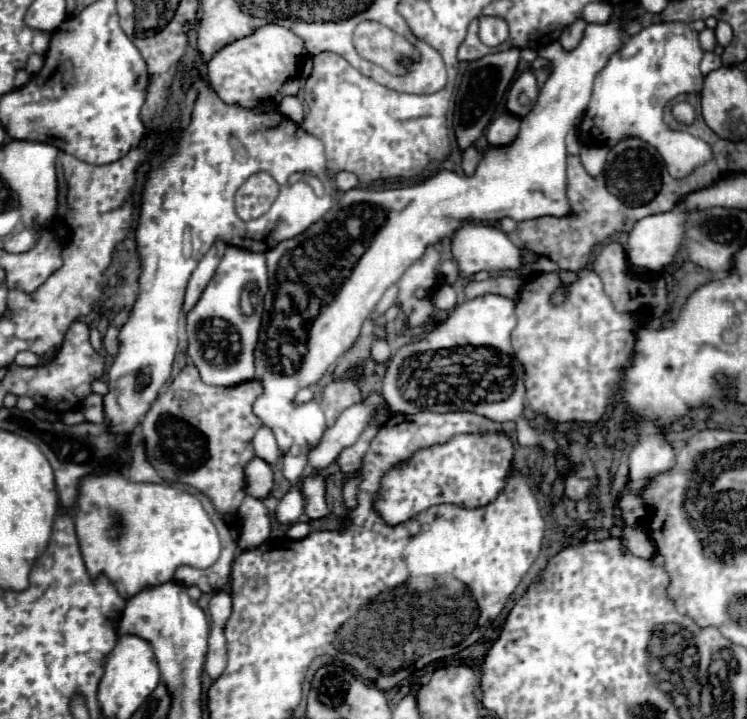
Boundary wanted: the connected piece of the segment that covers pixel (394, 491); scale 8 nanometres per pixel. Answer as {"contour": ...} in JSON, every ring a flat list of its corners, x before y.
{"contour":[[492,432,492,434,458,434,446,444,430,446,430,448,416,452,404,466,390,470,382,480,382,496,376,502,378,512,382,514,382,518,388,524,400,524,400,522,414,518,418,512,422,512,434,504,450,502,450,504,464,506,464,508,486,506,504,488,512,458,514,458,514,448,506,434,496,434,496,432]]}

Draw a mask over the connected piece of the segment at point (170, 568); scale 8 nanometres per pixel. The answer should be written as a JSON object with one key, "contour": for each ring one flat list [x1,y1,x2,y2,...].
{"contour":[[124,470,90,474,82,478,80,498,76,504,76,534,88,574,92,578,98,574,106,574,124,598,138,594,146,586,170,582,178,566,192,566,204,570,212,566,220,556,220,536,196,496,166,482,130,482]]}

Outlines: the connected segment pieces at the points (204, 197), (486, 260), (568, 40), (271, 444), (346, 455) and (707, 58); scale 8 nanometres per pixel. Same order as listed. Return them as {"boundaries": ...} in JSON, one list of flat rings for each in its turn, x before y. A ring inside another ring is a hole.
{"boundaries":[[[194,82,194,88,198,92,198,98,192,108,190,124,186,130,182,130,182,136,178,140,166,142,166,146,174,150,172,154,164,150,152,158,154,168,144,188,140,222,136,230,136,242,142,258,140,294,132,308,130,320,120,330,120,352,108,370,110,392,104,396,106,420,112,424,114,432,122,434,132,434,138,428,142,416,148,412,170,378,178,346,178,328,182,318,186,282,198,266,200,258,214,246,214,242,222,240,228,246,236,246,242,250,268,252,272,246,308,230,312,222,318,222,332,208,332,200,318,198,310,186,288,186,288,176,294,172,310,172,318,176,322,184,328,184,324,146,318,138,310,136,306,130,302,130,298,124,276,110,252,112,240,106,228,106,218,98,216,92,210,90,208,84],[256,172,268,172,280,184,280,198,266,214,256,218,256,222,244,222,234,210,234,194]],[[464,222,464,226,460,226,460,230,456,230,456,234,452,234,450,250,452,250,452,256,458,264,460,276,472,276,480,270,486,270,486,272,504,272,504,270,520,272,526,266,524,252,518,246,514,246,508,240,506,232,502,232,498,226]],[[576,20,572,26,568,26,564,30,564,34,560,34,560,38,558,38,558,42,562,44,562,48,564,50,574,50,580,44,580,40,582,40,584,28,586,28,584,20]],[[262,426,256,436,252,438,252,446,258,458,264,458,264,462,268,462,270,466,276,466,280,460,280,448,276,444,276,438,272,434,270,428]],[[362,436,362,438,358,438,356,444,344,448,344,450,340,452,340,456,338,456,338,464,340,464,342,472,346,472,346,474,354,474,354,472,360,468,360,462,362,462,364,454,368,452,370,442,372,442,372,436]],[[706,52,704,58,702,58,702,64,700,64,700,70,702,70,702,74,706,76,706,74,710,74,712,70,718,70,720,66,722,66,720,56,714,54,714,52]]]}

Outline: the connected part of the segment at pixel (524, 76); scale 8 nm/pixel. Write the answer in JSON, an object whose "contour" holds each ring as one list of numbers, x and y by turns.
{"contour":[[522,72,516,82,512,84,508,98,506,98,506,108,518,116,524,118,536,104,538,98,538,86,536,86,536,78,532,72]]}

